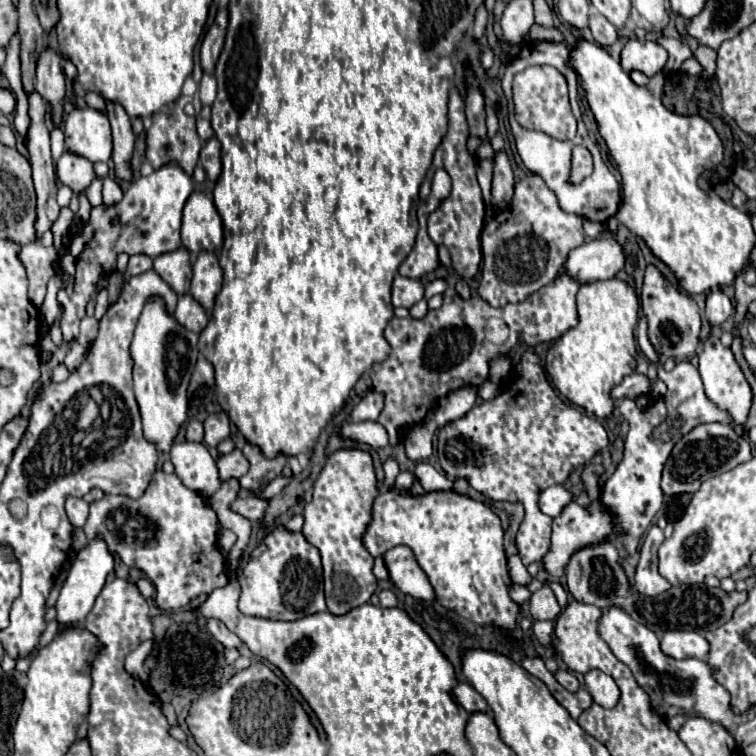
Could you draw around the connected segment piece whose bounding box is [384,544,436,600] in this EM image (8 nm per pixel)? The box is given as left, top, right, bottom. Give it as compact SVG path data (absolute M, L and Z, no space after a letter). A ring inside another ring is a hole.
M404 544L394 546L392 550L388 550L384 554L384 560L386 560L390 580L404 594L410 594L420 600L436 600L434 588L432 588L428 576L424 574L424 570L420 568L420 564L416 562L412 548L408 548Z

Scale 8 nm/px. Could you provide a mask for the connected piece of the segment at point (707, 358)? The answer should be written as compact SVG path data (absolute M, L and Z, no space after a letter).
M710 334L708 340L704 342L704 348L702 348L698 358L700 358L700 376L702 376L702 382L704 382L706 396L718 408L730 412L730 416L734 418L734 430L738 434L742 434L742 424L746 422L750 406L752 406L752 390L750 390L748 380L744 378L742 368L736 364L736 358L732 356L732 350L728 346L724 346L718 336Z

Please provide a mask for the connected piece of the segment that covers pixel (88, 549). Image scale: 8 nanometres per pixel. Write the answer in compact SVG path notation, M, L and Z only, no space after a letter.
M102 536L92 538L78 552L78 558L72 564L70 574L68 574L64 586L62 586L60 596L58 596L56 620L60 622L60 626L76 626L76 624L84 622L84 618L92 610L92 604L96 602L96 596L100 594L100 590L102 590L102 586L104 586L104 582L106 582L106 578L112 570L114 570L114 556L112 556L112 552L108 552L108 544L104 544Z

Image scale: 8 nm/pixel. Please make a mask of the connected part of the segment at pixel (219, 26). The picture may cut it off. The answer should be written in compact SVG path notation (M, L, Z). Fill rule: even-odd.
M220 10L216 14L216 20L214 24L208 28L204 40L202 40L202 46L200 46L200 58L202 58L202 68L204 72L212 74L214 72L214 66L216 66L216 60L222 52L222 46L224 46L224 36L226 36L226 24L228 24L228 12L226 10Z

